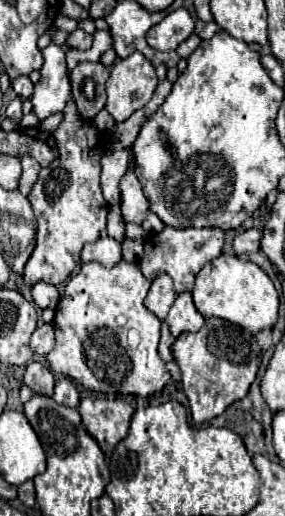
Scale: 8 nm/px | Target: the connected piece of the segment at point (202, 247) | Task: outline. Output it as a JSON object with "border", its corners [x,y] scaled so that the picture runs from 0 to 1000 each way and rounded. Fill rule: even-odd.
{"border":[[[575,442],[575,450],[526,461],[505,477],[505,496],[484,516],[519,543],[540,543],[554,531],[596,531],[611,543],[618,566],[667,566],[681,554],[688,531],[709,516],[779,492],[786,450],[765,442]]]}

